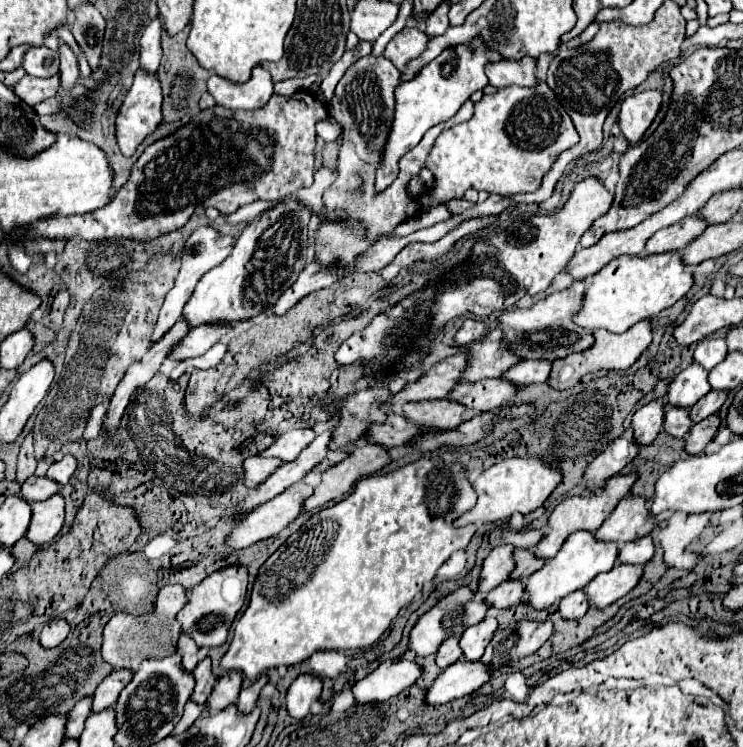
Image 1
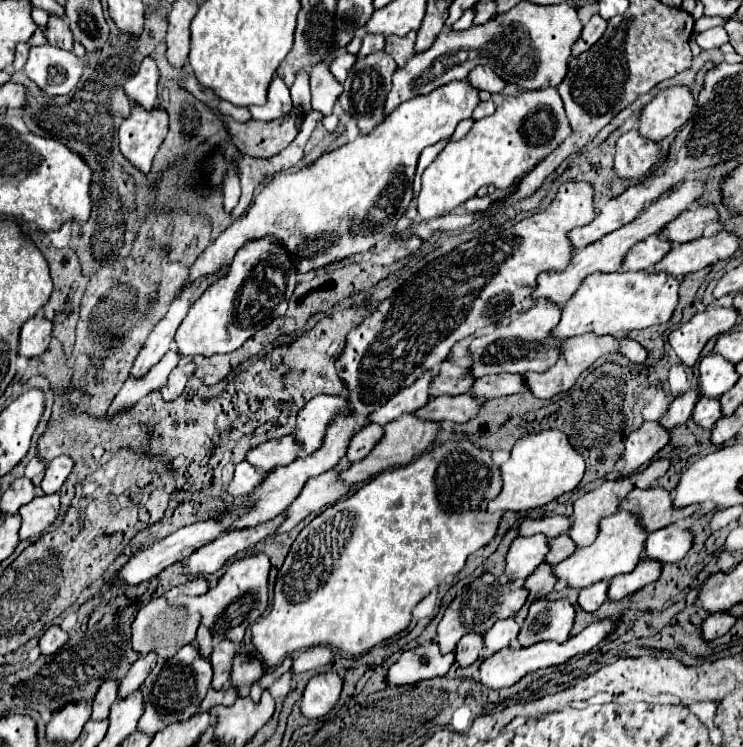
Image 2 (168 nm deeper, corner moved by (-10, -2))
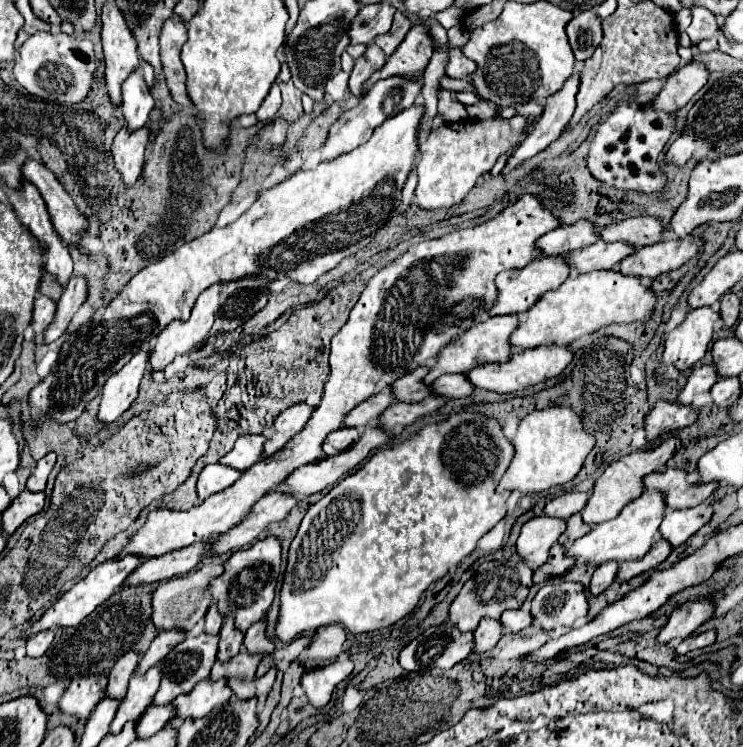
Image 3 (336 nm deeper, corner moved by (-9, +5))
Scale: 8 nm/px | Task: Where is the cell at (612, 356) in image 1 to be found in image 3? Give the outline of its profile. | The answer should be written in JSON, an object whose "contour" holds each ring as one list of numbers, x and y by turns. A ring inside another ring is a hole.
{"contour":[[540,346,534,350,516,350,512,358,502,364,484,364,482,368,472,368,470,372,466,372,466,378,470,378,470,384,474,384,476,388,508,394,562,374,562,370,570,364,570,360,572,350,568,350,568,346]]}

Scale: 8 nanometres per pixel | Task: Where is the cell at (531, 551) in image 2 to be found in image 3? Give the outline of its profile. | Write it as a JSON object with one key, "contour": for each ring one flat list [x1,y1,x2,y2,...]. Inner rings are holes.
{"contour":[[536,516,528,520,518,536,518,544,516,544,518,556,526,560,530,568,542,566,550,556,552,544,558,540,558,536,564,530,566,530,566,520,562,518]]}

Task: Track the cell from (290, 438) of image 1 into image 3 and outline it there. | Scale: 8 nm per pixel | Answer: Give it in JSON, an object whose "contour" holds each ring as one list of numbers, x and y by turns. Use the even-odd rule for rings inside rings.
{"contour":[[244,434,236,440,234,448,220,458,220,464,226,464,230,468,250,468,252,464,256,464,260,460,260,454,262,454,262,444,264,444,264,436,260,434]]}

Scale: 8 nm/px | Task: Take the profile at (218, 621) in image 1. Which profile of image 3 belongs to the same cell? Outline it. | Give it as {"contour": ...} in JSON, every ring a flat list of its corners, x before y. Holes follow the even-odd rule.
{"contour":[[274,536,258,540,246,550,238,550,226,562,226,570,210,584,210,592,218,610,224,616,234,616,236,628,246,632,254,622,266,616,272,600,274,588,280,576,280,542]]}

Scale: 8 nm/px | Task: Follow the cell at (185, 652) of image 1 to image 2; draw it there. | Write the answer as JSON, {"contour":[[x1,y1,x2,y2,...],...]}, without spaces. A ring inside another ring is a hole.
{"contour":[[199,627,197,631,197,639,195,639,195,647,199,649,199,653,203,657,209,657,211,655,211,649,213,649,213,639,211,639,211,633,207,631,207,627]]}

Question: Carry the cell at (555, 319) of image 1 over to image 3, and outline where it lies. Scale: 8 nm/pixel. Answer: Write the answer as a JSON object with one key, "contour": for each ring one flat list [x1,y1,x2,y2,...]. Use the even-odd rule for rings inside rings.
{"contour":[[494,316,494,318,488,318,486,322,480,322,472,328,468,328,466,332,462,332,462,336,458,336,458,340,454,340,446,348,442,348,436,364,428,370,428,374,422,378,422,382,430,384,438,376,468,372,470,368,480,366,480,364,488,364,488,362,506,362,512,354,508,338,510,338,510,334,514,332,516,326,518,326,518,316]]}

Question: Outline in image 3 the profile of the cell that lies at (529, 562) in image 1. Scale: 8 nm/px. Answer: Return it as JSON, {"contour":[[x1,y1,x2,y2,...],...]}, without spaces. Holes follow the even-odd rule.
{"contour":[[574,514,574,516,568,520,568,528,566,528,566,532,558,538,558,542,564,544,564,546,570,546,574,540,578,540,582,534,586,534,586,532,590,532,590,530,592,530,592,526,586,524,580,514]]}

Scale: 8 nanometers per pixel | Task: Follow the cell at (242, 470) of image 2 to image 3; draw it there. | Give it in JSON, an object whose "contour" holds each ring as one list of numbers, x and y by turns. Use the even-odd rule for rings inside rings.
{"contour":[[208,464,202,468,198,482,196,482,196,492,198,492,198,500,204,500,228,486,232,486,238,478,242,476,240,470,222,466,222,464]]}

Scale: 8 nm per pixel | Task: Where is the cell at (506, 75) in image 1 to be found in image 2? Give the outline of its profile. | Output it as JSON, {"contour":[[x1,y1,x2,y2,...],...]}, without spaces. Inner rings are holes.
{"contour":[[477,65,471,73,469,73,469,83,473,87,491,91,491,93,501,93,509,83,503,83,503,79,499,75,495,75,495,71,491,71,487,65]]}

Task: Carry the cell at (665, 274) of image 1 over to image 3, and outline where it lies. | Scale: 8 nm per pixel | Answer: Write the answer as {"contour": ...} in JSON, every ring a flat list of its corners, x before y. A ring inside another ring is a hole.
{"contour":[[618,270,590,272,586,276,570,276,560,288,542,294,542,298,518,316,518,326,510,336,512,348,540,348,540,346,568,346,572,340,592,334,602,326,614,322,648,320,654,310,654,292,636,276,624,276]]}

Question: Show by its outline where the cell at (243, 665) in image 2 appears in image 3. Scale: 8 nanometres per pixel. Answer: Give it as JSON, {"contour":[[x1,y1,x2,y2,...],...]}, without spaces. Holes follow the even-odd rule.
{"contour":[[266,618,258,620,256,624,252,624,252,626,246,630,244,648,246,648,248,652,258,652,258,654,262,654,262,656,274,650,274,640,266,636]]}

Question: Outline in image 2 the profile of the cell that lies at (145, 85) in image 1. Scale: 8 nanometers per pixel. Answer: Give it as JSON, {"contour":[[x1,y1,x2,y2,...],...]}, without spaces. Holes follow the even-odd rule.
{"contour":[[133,103,131,115,123,119,119,127,119,149,137,169,147,173,165,135,167,135,165,109,155,107,151,111,143,111,139,103]]}

